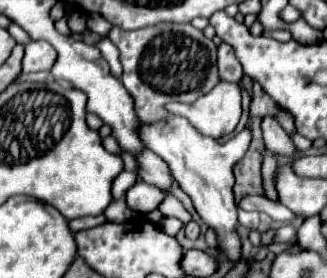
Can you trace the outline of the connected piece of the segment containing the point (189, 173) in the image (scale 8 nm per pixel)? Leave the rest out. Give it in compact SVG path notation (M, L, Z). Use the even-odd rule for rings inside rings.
M169 116L165 122L157 122L151 126L143 124L143 142L147 142L147 148L167 162L173 180L177 180L181 190L189 194L201 220L211 230L215 230L217 250L229 262L241 260L241 238L237 232L239 226L237 204L233 200L233 182L235 182L233 166L245 156L251 144L251 130L243 128L237 136L219 144L213 138L201 136L185 118Z

